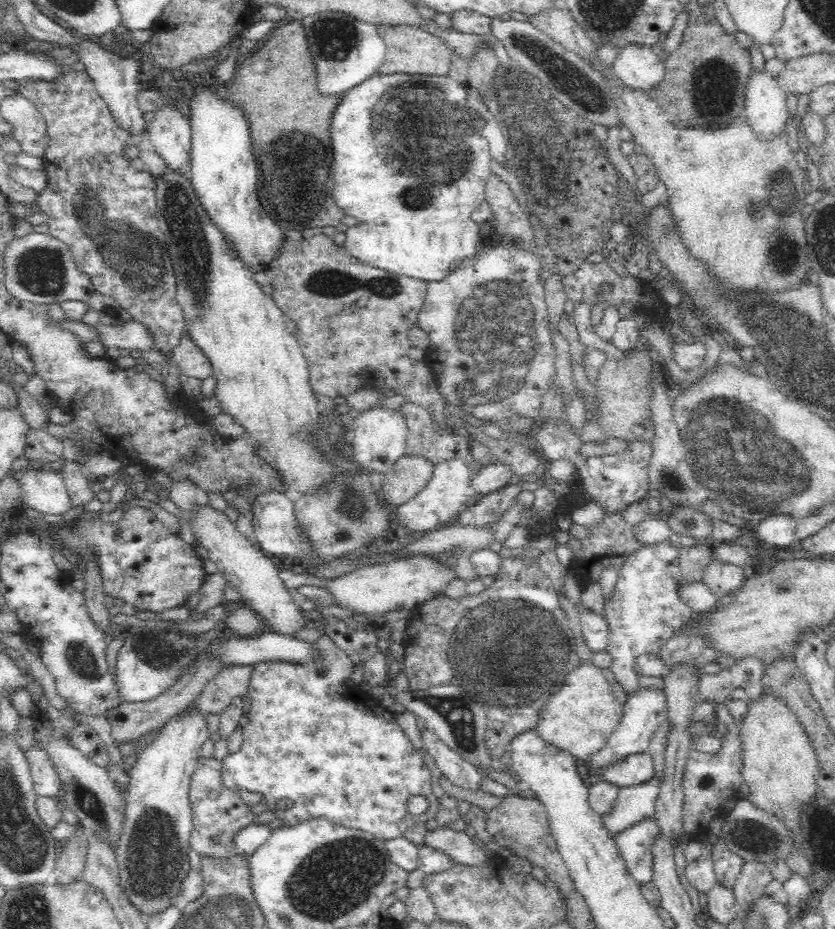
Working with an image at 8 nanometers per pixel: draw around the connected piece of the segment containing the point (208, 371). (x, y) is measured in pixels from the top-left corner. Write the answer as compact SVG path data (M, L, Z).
M186 335L182 337L180 344L173 349L173 357L180 370L180 374L204 380L212 376L212 367L207 362L206 356L199 352L194 342L190 341Z

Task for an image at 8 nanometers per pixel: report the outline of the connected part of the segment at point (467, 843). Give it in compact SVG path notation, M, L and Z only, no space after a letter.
M438 826L436 830L427 830L424 844L444 853L452 862L460 864L482 864L482 860L486 858L484 854L488 853L483 847L475 845L473 838L464 831L458 832L450 827Z

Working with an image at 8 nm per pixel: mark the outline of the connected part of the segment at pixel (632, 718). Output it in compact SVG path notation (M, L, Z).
M642 689L642 692L636 698L627 698L626 704L623 707L624 714L622 715L620 724L614 729L614 732L609 736L607 745L601 748L596 754L593 754L590 759L590 768L598 774L600 781L606 781L610 785L616 785L616 789L620 790L617 782L613 782L609 778L609 772L614 767L619 767L629 756L646 753L648 750L650 738L652 738L652 730L658 728L658 724L669 716L665 696L662 693Z

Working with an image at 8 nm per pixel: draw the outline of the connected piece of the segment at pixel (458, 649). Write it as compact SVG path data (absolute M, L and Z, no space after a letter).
M510 560L510 570L500 574L488 590L474 598L458 600L445 595L423 601L412 609L405 638L405 672L411 691L430 690L436 686L458 686L470 700L478 702L486 715L484 745L490 764L510 750L514 739L534 730L539 712L550 696L554 696L567 674L582 662L576 653L577 639L570 630L567 615L559 608L558 590L551 585L538 566L522 566Z

